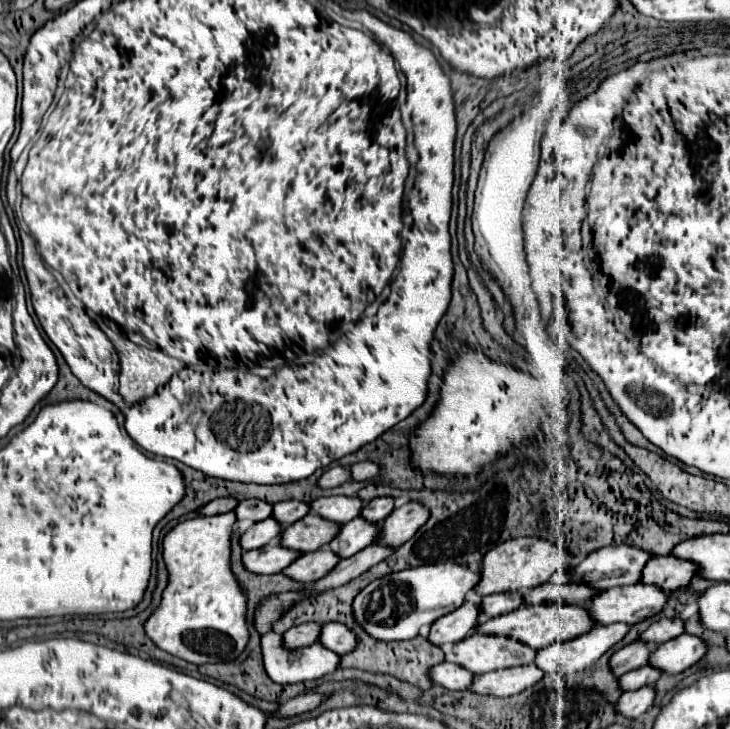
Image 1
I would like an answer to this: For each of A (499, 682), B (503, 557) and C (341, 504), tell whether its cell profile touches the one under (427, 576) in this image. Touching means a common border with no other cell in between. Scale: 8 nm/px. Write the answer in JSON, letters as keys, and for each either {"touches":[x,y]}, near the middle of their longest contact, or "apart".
{"A":"apart","B":{"touches":[478,580]},"C":"apart"}

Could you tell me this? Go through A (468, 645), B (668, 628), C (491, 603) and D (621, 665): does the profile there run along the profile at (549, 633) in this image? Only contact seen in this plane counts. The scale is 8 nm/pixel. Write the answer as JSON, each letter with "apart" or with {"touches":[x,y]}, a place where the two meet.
{"A":{"touches":[507,637]},"B":"apart","C":{"touches":[500,614]},"D":"apart"}

